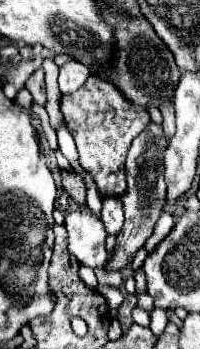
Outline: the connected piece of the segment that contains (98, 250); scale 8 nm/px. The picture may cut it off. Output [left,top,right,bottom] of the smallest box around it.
[65,210,107,268]

